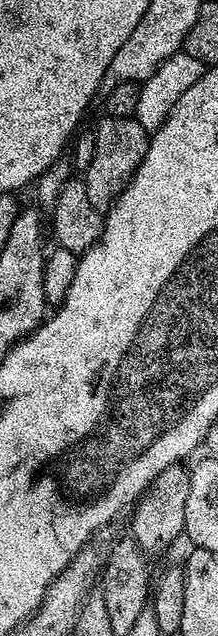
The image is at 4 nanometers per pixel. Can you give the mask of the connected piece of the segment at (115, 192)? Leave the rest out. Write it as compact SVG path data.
M100 117L93 135L93 160L82 175L85 192L89 192L89 200L93 208L106 212L114 206L117 199L123 195L123 189L131 182L139 165L145 160L145 152L149 145L149 132L141 128L141 124L133 118Z

